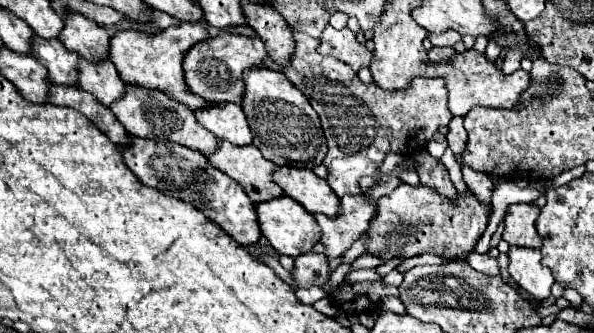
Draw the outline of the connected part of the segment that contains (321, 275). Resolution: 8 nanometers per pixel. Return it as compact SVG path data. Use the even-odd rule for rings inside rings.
M304 253L304 255L294 257L292 279L294 279L296 287L312 287L312 285L326 287L328 277L330 277L330 271L328 271L326 255Z

